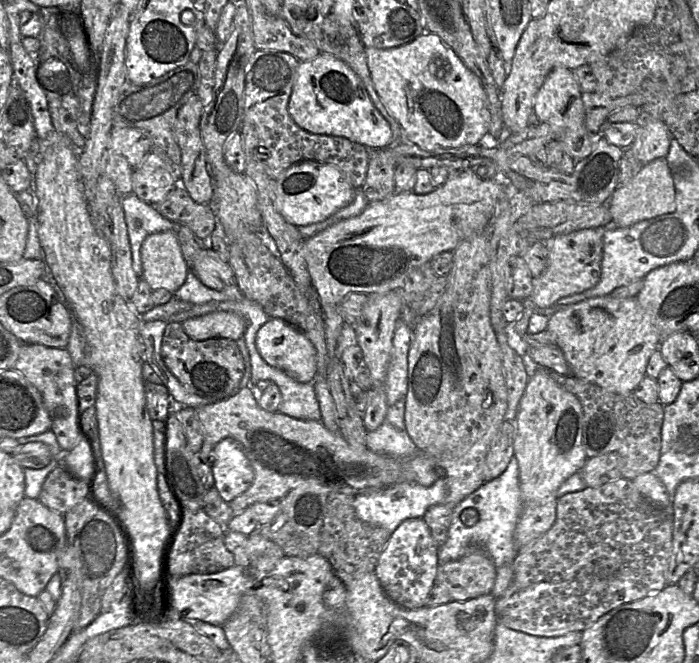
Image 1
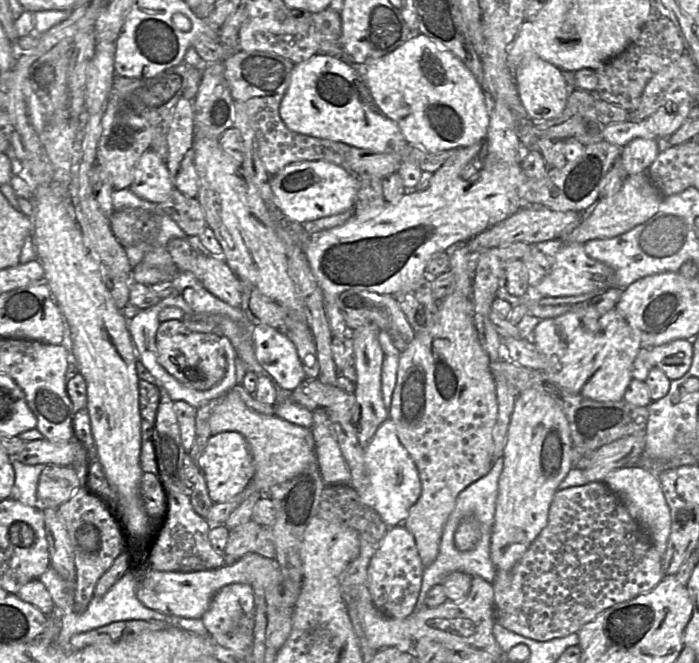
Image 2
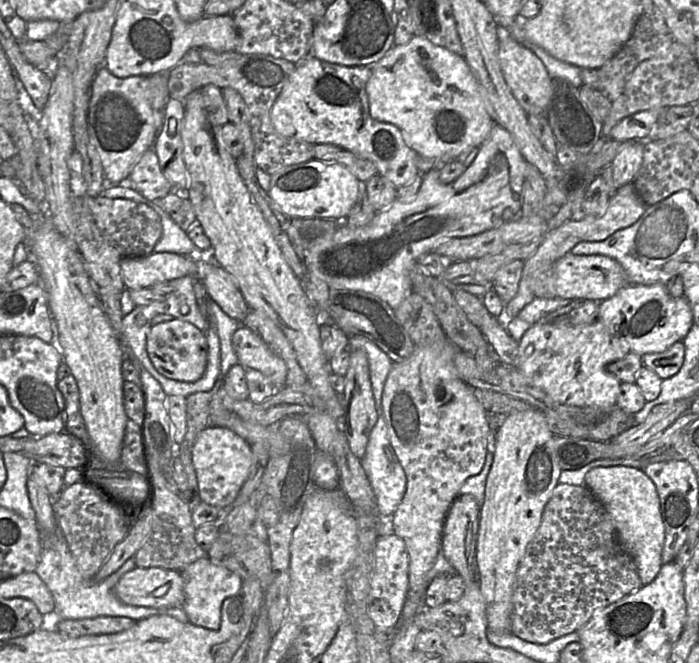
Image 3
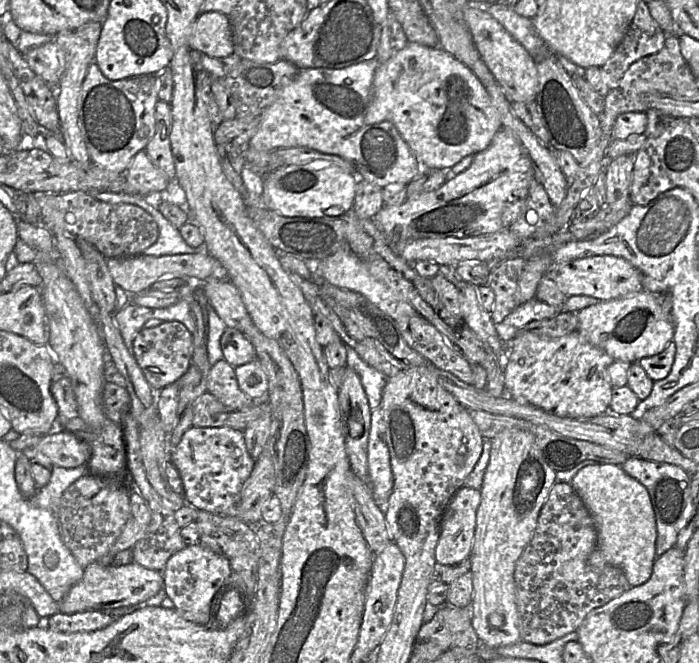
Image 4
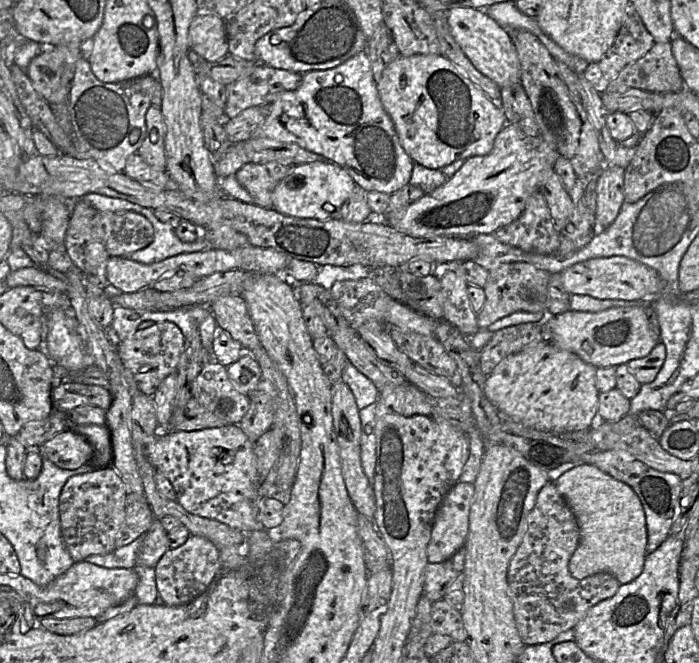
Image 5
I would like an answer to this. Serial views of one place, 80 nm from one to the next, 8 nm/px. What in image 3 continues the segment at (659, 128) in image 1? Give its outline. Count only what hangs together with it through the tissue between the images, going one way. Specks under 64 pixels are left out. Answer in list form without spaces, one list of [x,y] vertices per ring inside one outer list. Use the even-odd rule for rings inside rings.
[[[645,141],[627,143],[629,144],[622,148],[609,166],[613,182],[618,189],[633,182],[643,162]]]

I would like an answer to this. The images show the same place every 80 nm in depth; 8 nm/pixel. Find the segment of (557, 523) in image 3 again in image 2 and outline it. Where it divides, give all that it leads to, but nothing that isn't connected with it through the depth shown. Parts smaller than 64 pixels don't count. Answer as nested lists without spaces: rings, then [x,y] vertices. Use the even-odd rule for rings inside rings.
[[[591,482],[584,486],[560,489],[557,490],[551,502],[546,527],[513,568],[508,572],[498,573],[492,582],[494,589],[495,622],[516,634],[536,641],[549,641],[554,638],[562,638],[578,632],[586,623],[592,621],[605,609],[652,590],[664,576],[662,556],[654,548],[647,533],[630,516],[619,496],[613,493],[603,482]]]

